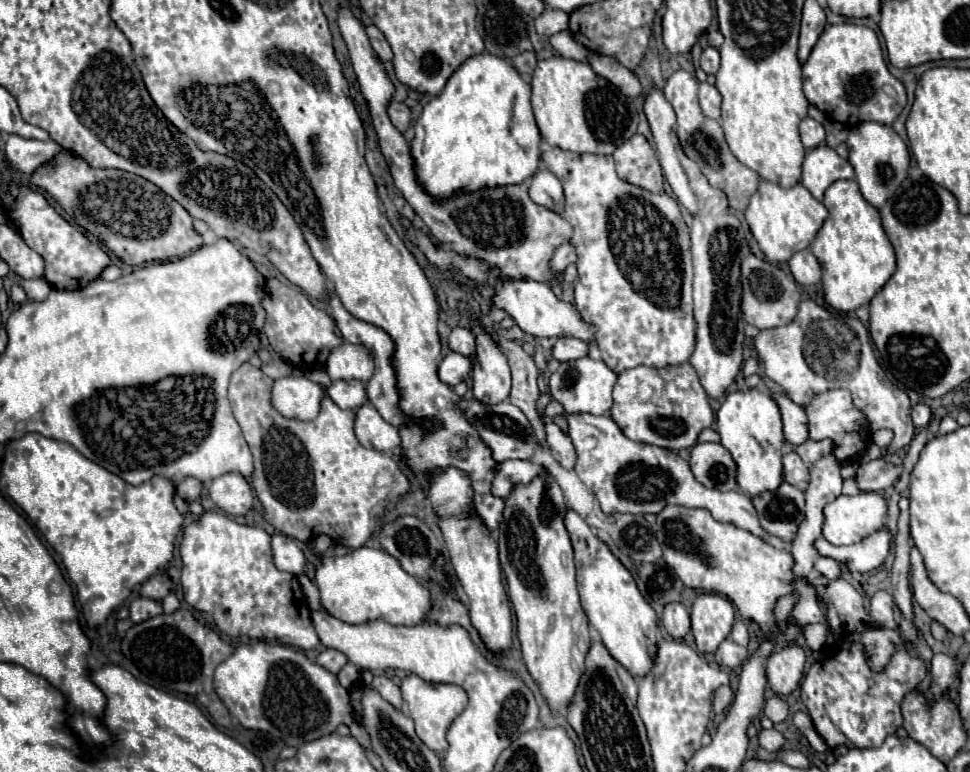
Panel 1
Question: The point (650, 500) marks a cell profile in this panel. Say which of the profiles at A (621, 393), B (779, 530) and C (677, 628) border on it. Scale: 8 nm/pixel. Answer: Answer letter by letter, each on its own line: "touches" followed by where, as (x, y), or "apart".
A: touches (640, 442)
B: touches (758, 520)
C: apart

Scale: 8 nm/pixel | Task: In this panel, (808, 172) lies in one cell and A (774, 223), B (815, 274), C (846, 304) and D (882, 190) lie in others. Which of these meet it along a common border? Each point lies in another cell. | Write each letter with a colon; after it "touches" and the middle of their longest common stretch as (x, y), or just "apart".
A: touches (810, 192)
B: apart
C: touches (834, 182)
D: touches (852, 167)

